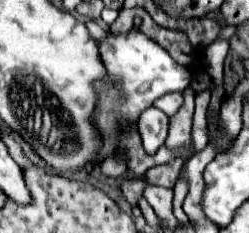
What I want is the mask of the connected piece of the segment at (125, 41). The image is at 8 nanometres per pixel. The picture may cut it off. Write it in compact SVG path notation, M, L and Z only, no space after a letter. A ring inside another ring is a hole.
M132 30L128 34L108 34L106 40L100 40L100 54L104 60L104 66L108 70L104 84L98 84L100 92L100 106L98 106L98 128L104 138L104 146L100 150L100 158L108 158L118 148L120 140L120 122L134 124L140 114L160 96L168 92L176 92L190 86L190 72L186 66L180 66L172 60L172 56L154 40L148 40L142 36L142 32ZM118 96L124 96L124 102L118 100Z

